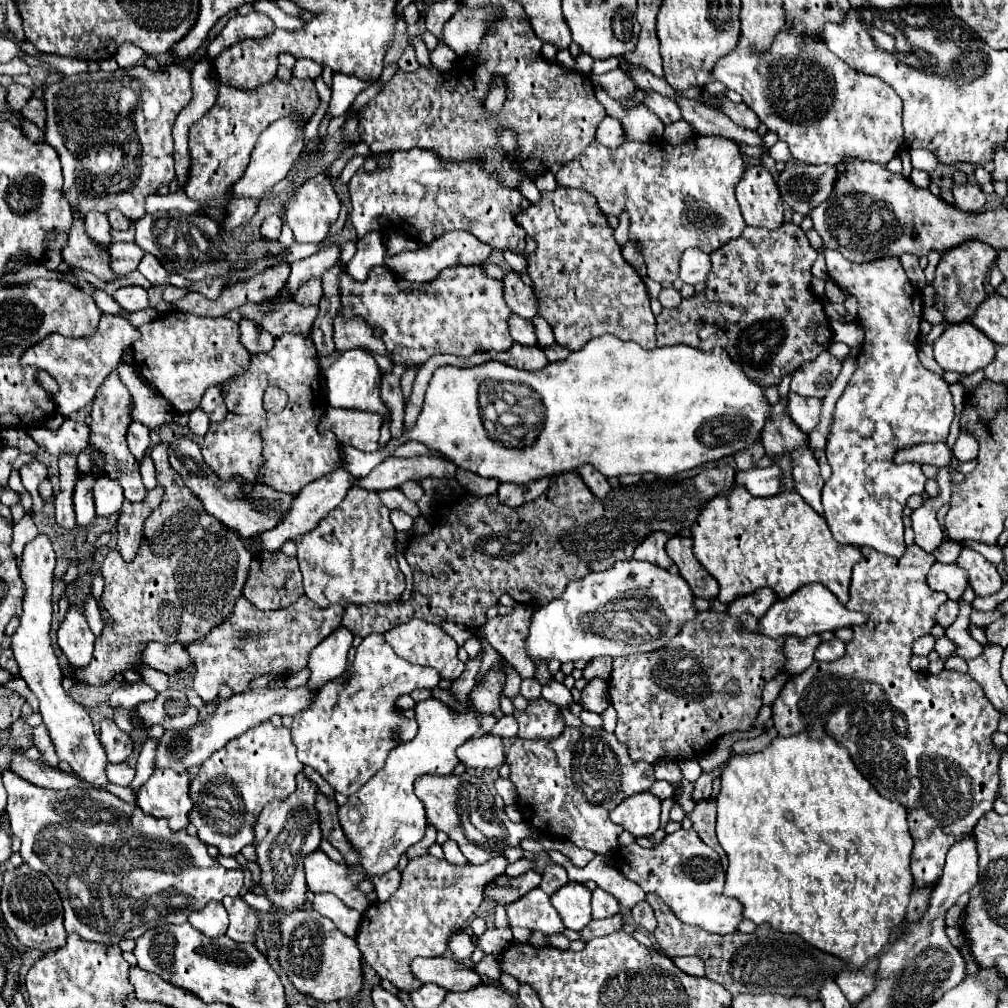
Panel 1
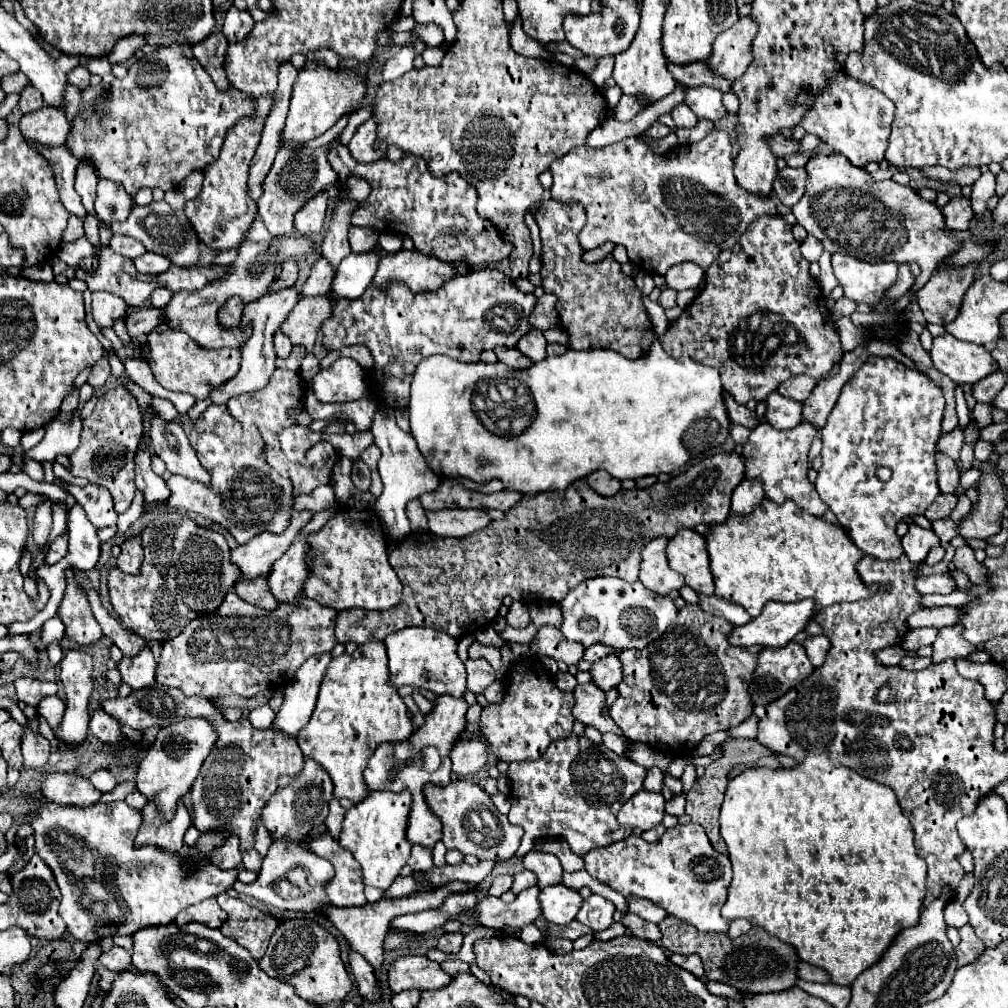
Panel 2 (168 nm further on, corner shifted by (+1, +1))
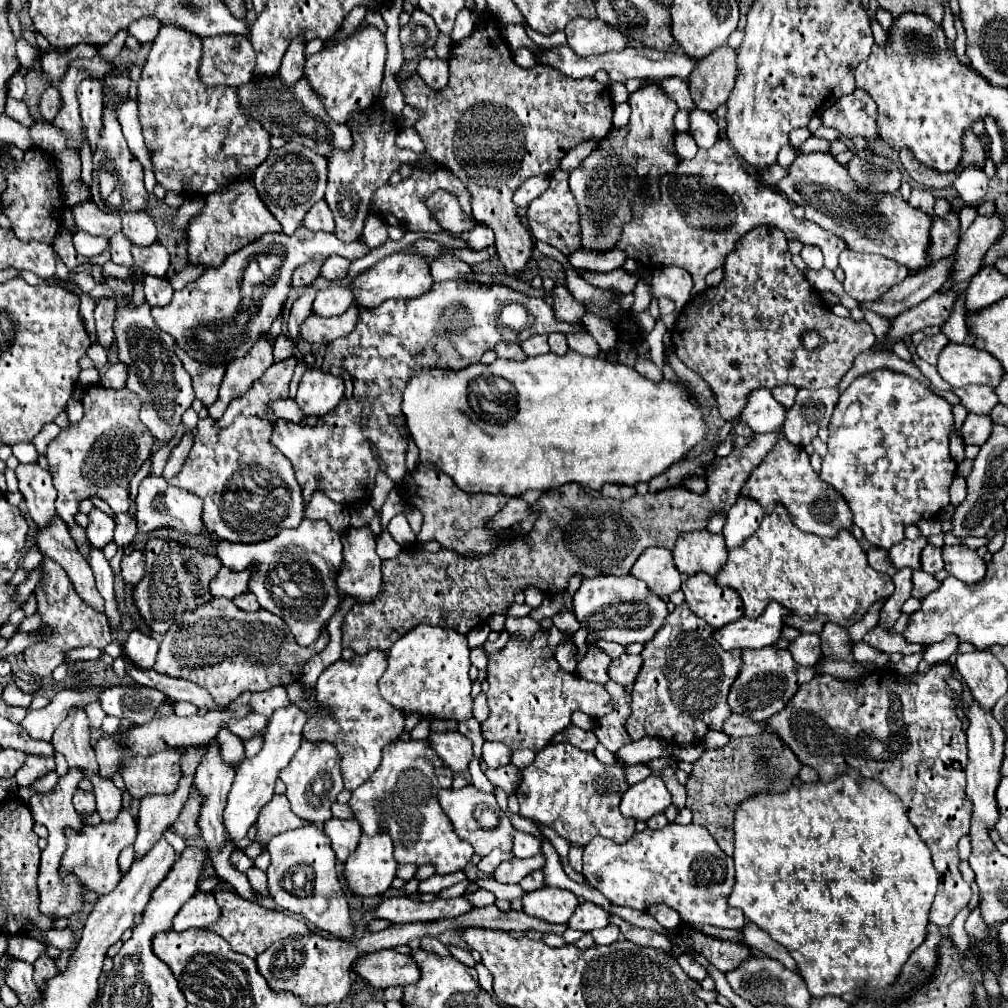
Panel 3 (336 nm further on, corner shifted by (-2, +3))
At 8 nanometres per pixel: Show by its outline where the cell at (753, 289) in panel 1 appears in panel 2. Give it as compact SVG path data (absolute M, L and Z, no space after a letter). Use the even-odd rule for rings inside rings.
M759 217L739 237L733 249L719 253L717 261L713 261L713 265L707 269L707 285L699 291L683 315L671 323L665 337L661 337L661 345L667 355L675 359L679 359L685 351L693 361L715 367L721 375L723 389L743 405L751 399L763 401L777 389L777 385L793 375L809 375L815 379L825 377L845 353L833 323L833 315L825 307L821 287L809 275L809 261L803 259L799 243L791 233L791 225L783 217Z

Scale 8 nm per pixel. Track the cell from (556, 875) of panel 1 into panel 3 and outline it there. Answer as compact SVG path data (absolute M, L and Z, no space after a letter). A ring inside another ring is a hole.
M516 831L514 833L514 855L520 859L542 855L542 843L534 835Z

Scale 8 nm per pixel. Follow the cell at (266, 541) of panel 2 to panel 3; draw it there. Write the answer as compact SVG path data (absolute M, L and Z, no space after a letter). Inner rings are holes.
M226 567L220 569L216 579L210 583L210 593L214 597L228 597L234 599L248 591L248 579L252 577L250 571L228 571Z

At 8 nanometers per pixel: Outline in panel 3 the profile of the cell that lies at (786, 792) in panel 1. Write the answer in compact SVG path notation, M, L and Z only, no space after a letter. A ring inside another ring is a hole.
M842 773L836 775L832 781L816 781L816 783L802 783L792 785L790 791L774 793L766 791L760 795L752 795L750 799L742 801L736 807L734 813L734 865L736 865L736 883L734 891L728 897L730 907L742 909L748 921L756 923L760 929L764 929L774 941L784 945L794 961L798 963L798 973L804 977L808 991L812 997L824 997L828 993L842 995L856 987L886 987L890 985L896 975L900 973L900 967L906 963L908 955L922 945L926 937L928 927L928 909L936 895L938 885L938 873L932 865L930 849L920 841L916 827L910 823L906 809L896 793L886 789L876 779L864 779L856 773Z

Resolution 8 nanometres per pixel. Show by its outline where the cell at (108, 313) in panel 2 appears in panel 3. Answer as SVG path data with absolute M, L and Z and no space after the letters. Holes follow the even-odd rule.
M100 299L94 311L94 319L96 319L96 331L98 331L98 341L102 347L110 349L112 341L114 341L114 331L112 331L112 323L114 323L114 315L116 315L116 301L114 299Z

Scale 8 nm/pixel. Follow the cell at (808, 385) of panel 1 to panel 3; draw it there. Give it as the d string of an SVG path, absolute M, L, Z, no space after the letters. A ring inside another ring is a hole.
M780 385L780 387L776 387L776 389L772 389L772 395L774 395L774 399L778 401L778 403L782 403L786 409L790 409L792 407L792 403L794 403L794 399L796 399L796 391L798 391L798 387L792 387L792 385Z

